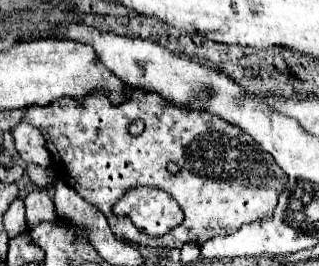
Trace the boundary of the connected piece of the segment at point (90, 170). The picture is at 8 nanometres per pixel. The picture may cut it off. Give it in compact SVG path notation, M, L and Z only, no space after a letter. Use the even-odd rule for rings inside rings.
M130 88L128 100L124 100L118 106L112 106L106 90L94 90L82 102L76 102L74 98L62 98L48 106L30 106L24 120L44 134L52 160L54 152L58 152L58 176L70 188L74 188L86 202L94 204L108 218L108 224L114 230L114 234L118 238L126 238L128 242L168 248L182 248L182 244L188 242L202 246L202 242L214 236L226 236L258 218L270 218L278 202L278 196L286 188L286 178L282 176L280 168L276 168L270 162L268 154L262 154L258 144L248 134L240 132L236 126L230 126L220 118L214 118L212 114L180 110L170 104L162 104L162 98L154 92L146 94L142 90ZM134 120L144 122L146 130L140 136L130 136L128 132L128 126ZM134 186L152 186L168 192L184 212L182 224L178 224L164 236L148 236L136 230L136 226L128 217L117 218L110 212L110 208Z

